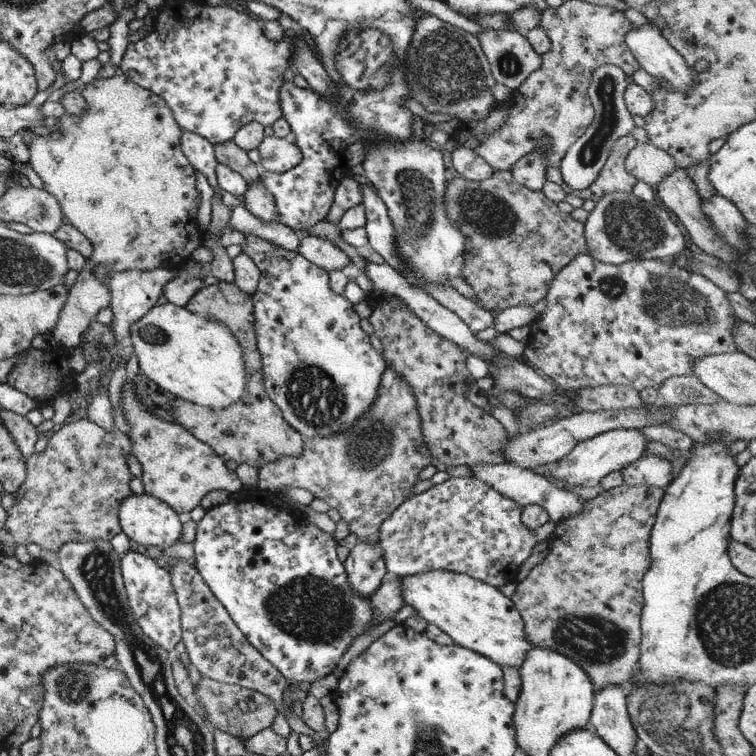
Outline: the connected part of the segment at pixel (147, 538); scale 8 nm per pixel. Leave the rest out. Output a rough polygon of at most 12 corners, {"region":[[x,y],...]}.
{"region":[[144,492],[117,508],[124,536],[160,549],[181,536],[167,504]]}

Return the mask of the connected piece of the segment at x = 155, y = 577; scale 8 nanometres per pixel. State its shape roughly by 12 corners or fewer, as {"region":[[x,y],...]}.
{"region":[[120,553],[131,614],[173,655],[180,610],[167,568]]}

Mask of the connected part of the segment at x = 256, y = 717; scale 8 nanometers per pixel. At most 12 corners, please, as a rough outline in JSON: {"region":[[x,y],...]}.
{"region":[[202,677],[191,699],[243,742],[273,724],[273,700]]}

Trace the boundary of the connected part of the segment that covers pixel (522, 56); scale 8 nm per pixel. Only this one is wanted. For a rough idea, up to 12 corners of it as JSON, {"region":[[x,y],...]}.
{"region":[[524,33],[475,34],[495,82],[512,91],[541,64]]}

